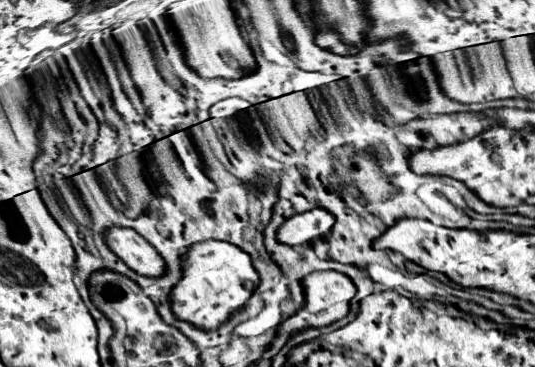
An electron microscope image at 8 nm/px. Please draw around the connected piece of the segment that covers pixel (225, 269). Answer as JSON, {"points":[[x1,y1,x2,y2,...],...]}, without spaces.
{"points":[[227,241,195,243,183,259,183,279,171,291,171,309,177,319,189,321,199,329,217,329,229,321,231,313,245,307,259,285,259,273,249,253]]}

